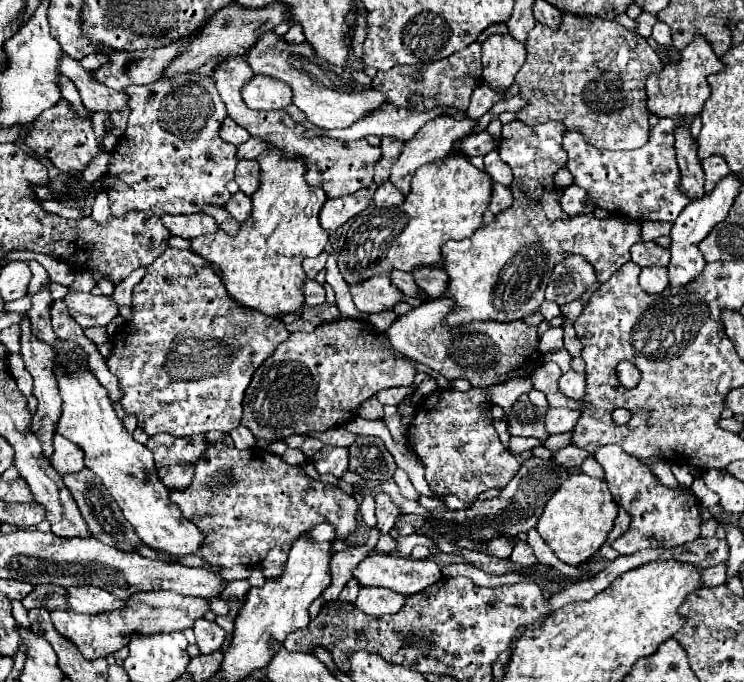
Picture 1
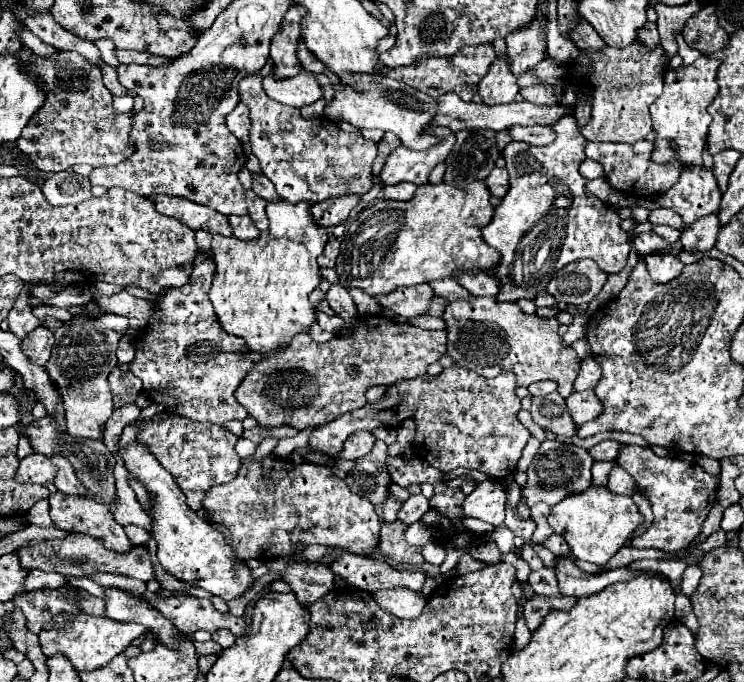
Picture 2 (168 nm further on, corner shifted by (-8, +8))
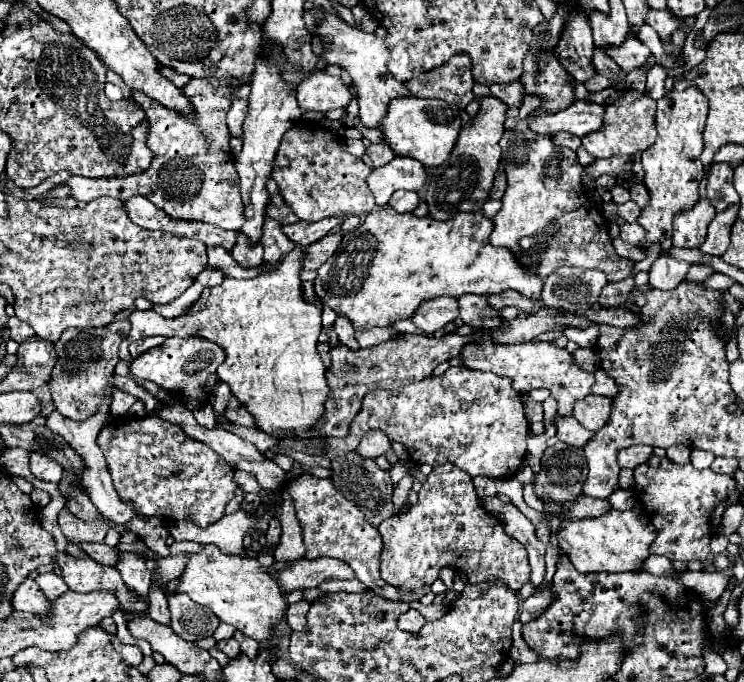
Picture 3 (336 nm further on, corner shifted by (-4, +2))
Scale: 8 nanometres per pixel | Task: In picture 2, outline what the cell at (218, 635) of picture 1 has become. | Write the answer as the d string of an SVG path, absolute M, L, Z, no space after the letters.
M222 628L222 630L216 630L216 632L212 634L212 640L214 640L216 644L220 644L222 648L228 648L228 646L232 646L232 644L234 644L236 636L234 636L230 630Z

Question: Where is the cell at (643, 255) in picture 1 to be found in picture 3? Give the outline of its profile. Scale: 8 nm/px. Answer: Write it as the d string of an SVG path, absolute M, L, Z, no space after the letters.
M624 222L620 226L620 238L626 240L628 244L636 244L638 246L642 242L642 238L644 238L644 228L640 224L628 224L628 222Z

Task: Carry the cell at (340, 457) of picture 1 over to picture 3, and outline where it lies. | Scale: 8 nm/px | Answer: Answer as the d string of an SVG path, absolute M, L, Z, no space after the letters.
M370 430L362 436L358 452L364 458L378 458L382 454L386 454L392 448L392 442L388 440L388 436L384 436L384 432L380 430Z

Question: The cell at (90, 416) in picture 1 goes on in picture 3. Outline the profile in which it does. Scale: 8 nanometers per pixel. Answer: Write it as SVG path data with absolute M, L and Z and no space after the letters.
M206 544L206 550L190 556L176 592L184 592L196 604L208 606L222 622L232 624L236 630L258 642L274 636L274 628L284 620L284 610L288 606L278 582L260 566L258 560L226 556L214 544Z

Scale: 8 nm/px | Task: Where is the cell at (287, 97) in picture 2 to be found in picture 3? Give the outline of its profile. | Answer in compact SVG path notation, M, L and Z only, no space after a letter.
M314 72L298 86L298 104L302 110L328 112L334 108L348 108L356 98L350 84L326 72Z

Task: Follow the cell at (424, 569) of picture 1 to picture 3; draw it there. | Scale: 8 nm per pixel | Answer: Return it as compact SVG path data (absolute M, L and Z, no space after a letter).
M300 558L284 564L276 572L276 580L286 592L316 588L332 578L348 580L348 578L356 578L356 574L352 572L352 568L348 568L348 564L336 558L314 558L314 560Z

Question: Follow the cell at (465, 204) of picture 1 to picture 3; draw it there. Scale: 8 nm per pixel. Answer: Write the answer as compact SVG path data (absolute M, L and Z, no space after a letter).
M380 208L370 212L356 230L346 232L336 254L316 270L316 298L338 316L346 316L354 328L384 328L406 320L424 300L436 296L490 296L516 290L540 300L542 278L516 262L512 250L488 244L492 228L494 224L482 212L460 212L448 222L438 222L430 216L416 218Z

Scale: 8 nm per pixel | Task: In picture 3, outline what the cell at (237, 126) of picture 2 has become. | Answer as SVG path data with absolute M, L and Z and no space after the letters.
M234 98L228 110L228 128L232 136L242 136L242 122L248 112L248 102L244 98Z

